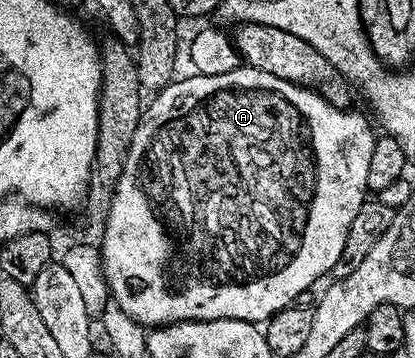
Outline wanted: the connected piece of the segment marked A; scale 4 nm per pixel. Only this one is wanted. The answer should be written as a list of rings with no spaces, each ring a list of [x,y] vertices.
[[[238,65],[233,71],[221,75],[189,75],[189,79],[177,78],[155,92],[153,99],[156,100],[143,108],[138,129],[134,129],[134,141],[130,141],[126,161],[116,188],[112,190],[108,217],[102,224],[104,240],[98,243],[104,279],[111,302],[117,303],[134,322],[148,329],[163,327],[166,323],[211,319],[241,319],[260,325],[283,307],[293,306],[299,300],[296,298],[315,279],[327,276],[342,257],[350,221],[354,221],[354,213],[358,213],[366,201],[374,134],[362,116],[351,115],[351,110],[336,107],[315,90],[274,77],[274,73],[262,73],[250,66]]]

